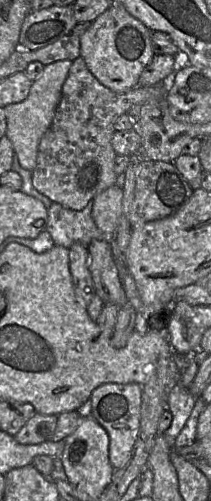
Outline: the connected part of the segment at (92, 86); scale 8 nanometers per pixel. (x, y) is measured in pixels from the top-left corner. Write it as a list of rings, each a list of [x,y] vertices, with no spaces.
[[[83,57],[75,59],[63,84],[53,122],[39,143],[37,165],[32,171],[34,188],[66,209],[81,211],[96,195],[117,182],[114,171],[117,154],[112,137],[118,118],[133,105],[143,105],[149,99],[159,99],[165,94],[166,82],[116,93],[97,80]]]

